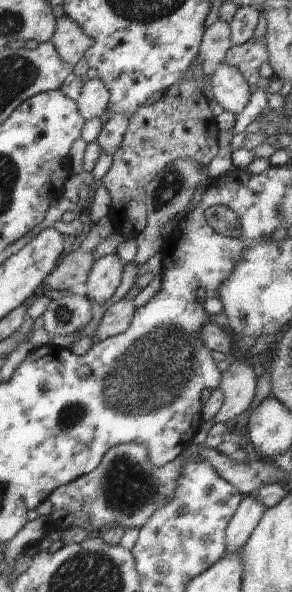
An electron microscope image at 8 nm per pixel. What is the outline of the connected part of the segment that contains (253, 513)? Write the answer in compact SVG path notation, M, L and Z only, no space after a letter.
M257 495L244 496L233 518L229 520L225 528L225 556L235 554L243 549L251 532L263 518L265 510L268 510L259 502Z

